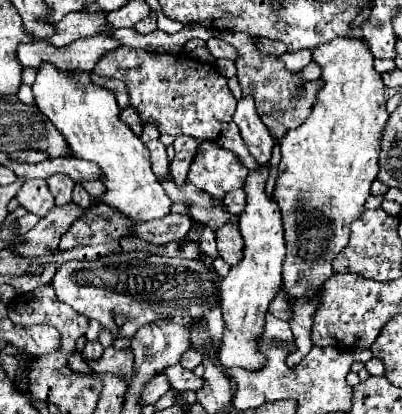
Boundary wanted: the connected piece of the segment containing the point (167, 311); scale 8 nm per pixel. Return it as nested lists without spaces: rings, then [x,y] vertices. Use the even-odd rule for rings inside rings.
[[[139,256],[123,264],[103,264],[103,262],[85,262],[77,264],[75,260],[65,262],[57,268],[51,286],[55,288],[57,300],[69,304],[75,312],[97,320],[101,326],[109,328],[117,338],[133,336],[141,326],[173,316],[177,312],[189,312],[195,322],[191,326],[191,344],[195,350],[203,352],[203,344],[211,342],[217,350],[221,344],[221,334],[225,330],[219,304],[211,308],[211,294],[219,282],[219,276],[205,268],[197,260],[169,258],[169,256]],[[125,314],[129,320],[117,328],[113,316]],[[199,318],[207,320],[207,326],[199,326]]]

